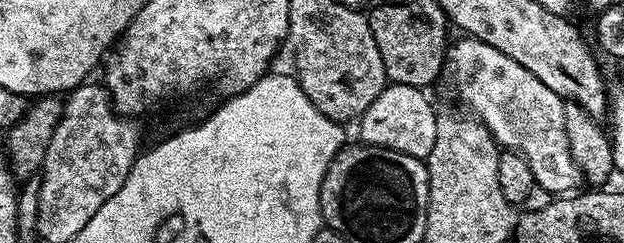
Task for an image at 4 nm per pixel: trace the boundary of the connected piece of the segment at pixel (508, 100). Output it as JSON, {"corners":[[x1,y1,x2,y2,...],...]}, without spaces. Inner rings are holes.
{"corners":[[467,36,466,41,458,41,449,46,448,56,444,62,445,72,450,73,450,81,454,84,454,89,458,92,458,97,471,109,469,111,477,120,481,121,486,126,487,131,494,136,495,141,503,150,513,151,515,153,521,153,525,157,526,162,532,167,532,175,535,182,540,187,546,188,553,195,570,195,579,188,578,184,583,184,584,178,582,172,576,167,576,163,572,159,570,154,570,148,568,147,568,135,564,135,564,98,560,95,556,95,556,91,552,91,552,87,544,87,544,83,540,83,540,79,536,79,536,75,532,75,532,71,528,71,524,67,520,67,520,63,516,63,516,59,508,59,508,55,504,55,500,51,496,51,496,47,492,47,488,43,478,41,474,37]]}

